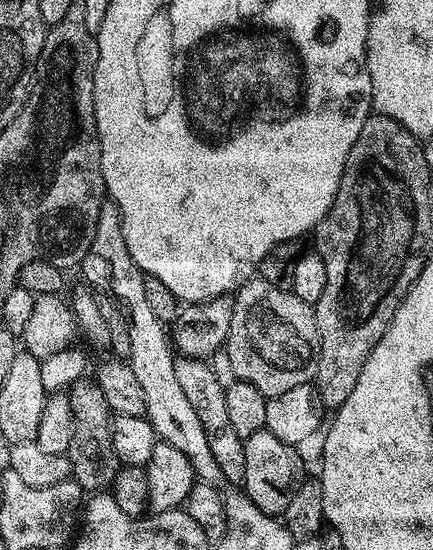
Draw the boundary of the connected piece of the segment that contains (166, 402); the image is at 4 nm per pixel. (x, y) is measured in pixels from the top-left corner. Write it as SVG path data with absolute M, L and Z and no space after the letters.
M110 200L104 201L101 208L97 232L93 236L93 244L89 244L89 252L82 260L82 270L82 281L92 291L110 298L121 316L125 316L125 324L129 328L129 365L133 376L137 376L137 384L141 384L141 392L145 392L145 417L147 423L155 429L156 439L173 444L173 448L185 452L185 456L189 456L189 464L193 464L196 479L216 488L222 487L223 473L213 460L209 436L205 436L205 428L201 428L197 412L193 412L193 406L189 404L185 392L181 392L181 380L177 380L175 367L177 354L173 349L172 339L165 324L157 320L157 315L149 308L149 300L145 300L145 275L133 256L129 256L129 248L125 248L119 210Z

